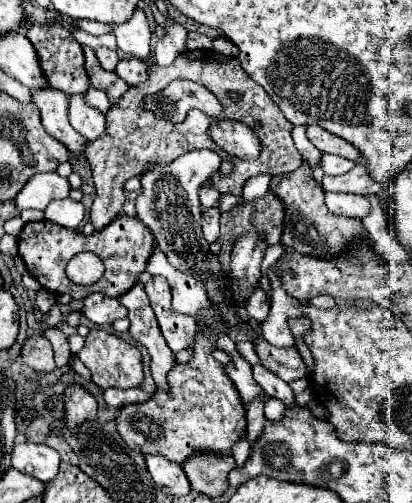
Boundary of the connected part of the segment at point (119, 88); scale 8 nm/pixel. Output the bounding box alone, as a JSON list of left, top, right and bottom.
[85,47,131,105]

